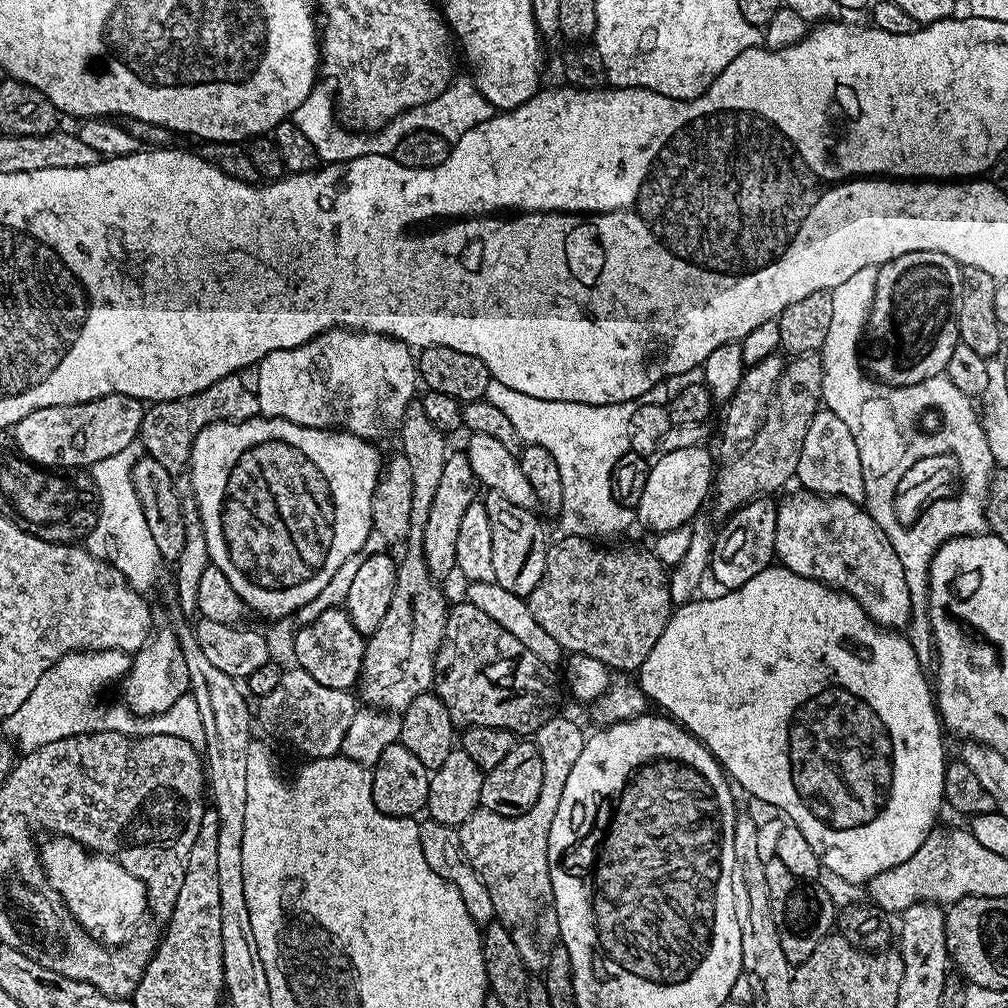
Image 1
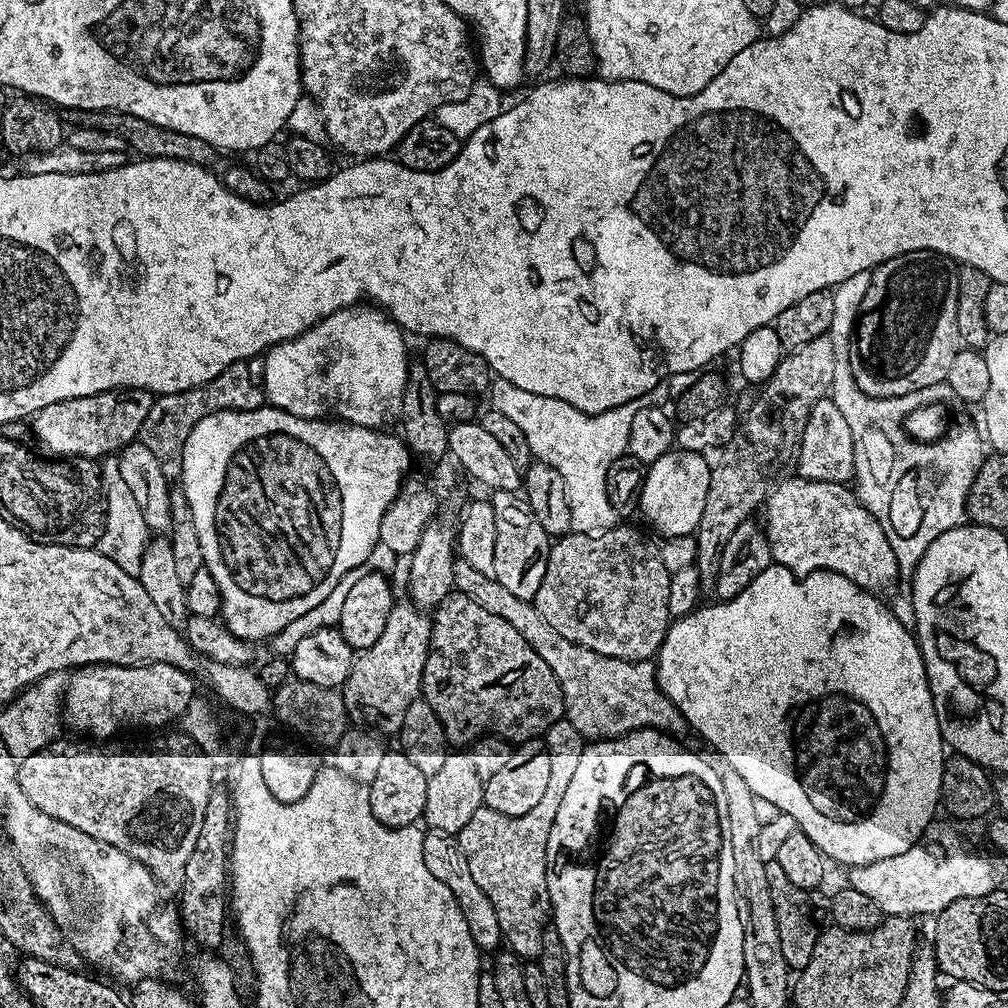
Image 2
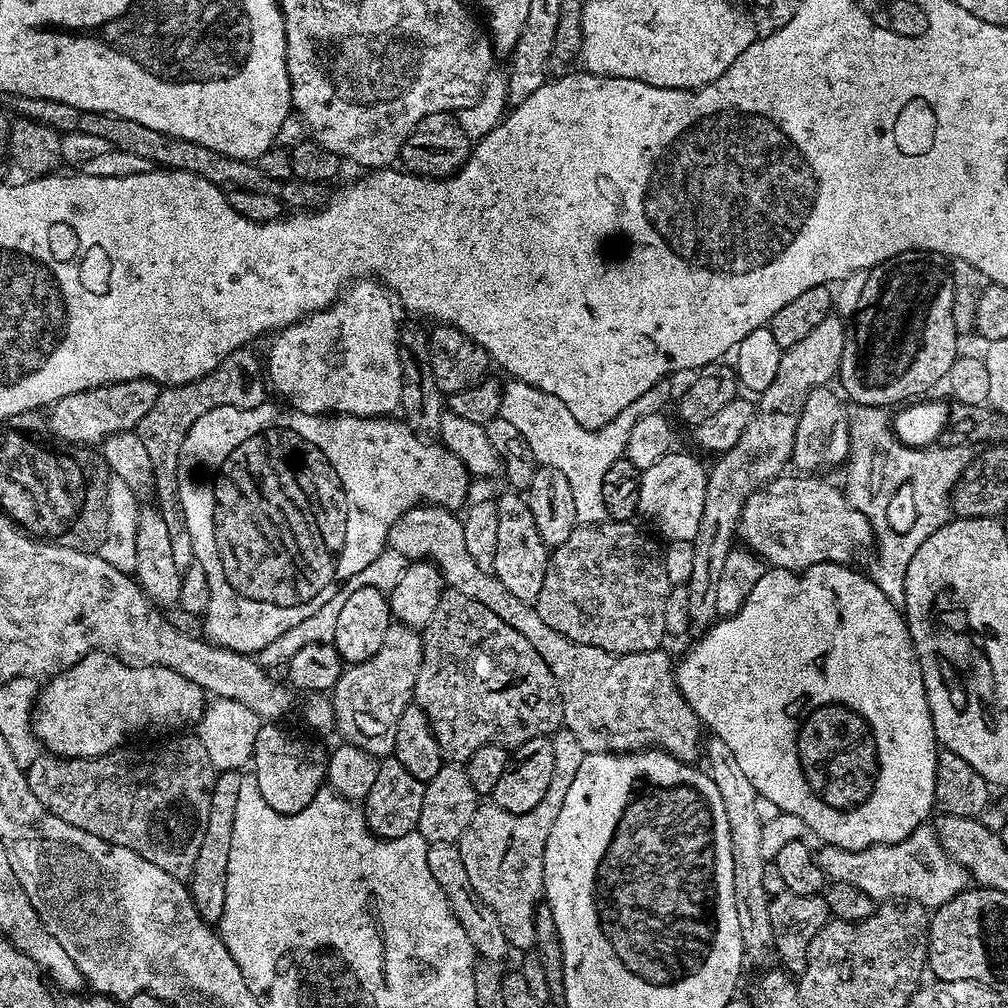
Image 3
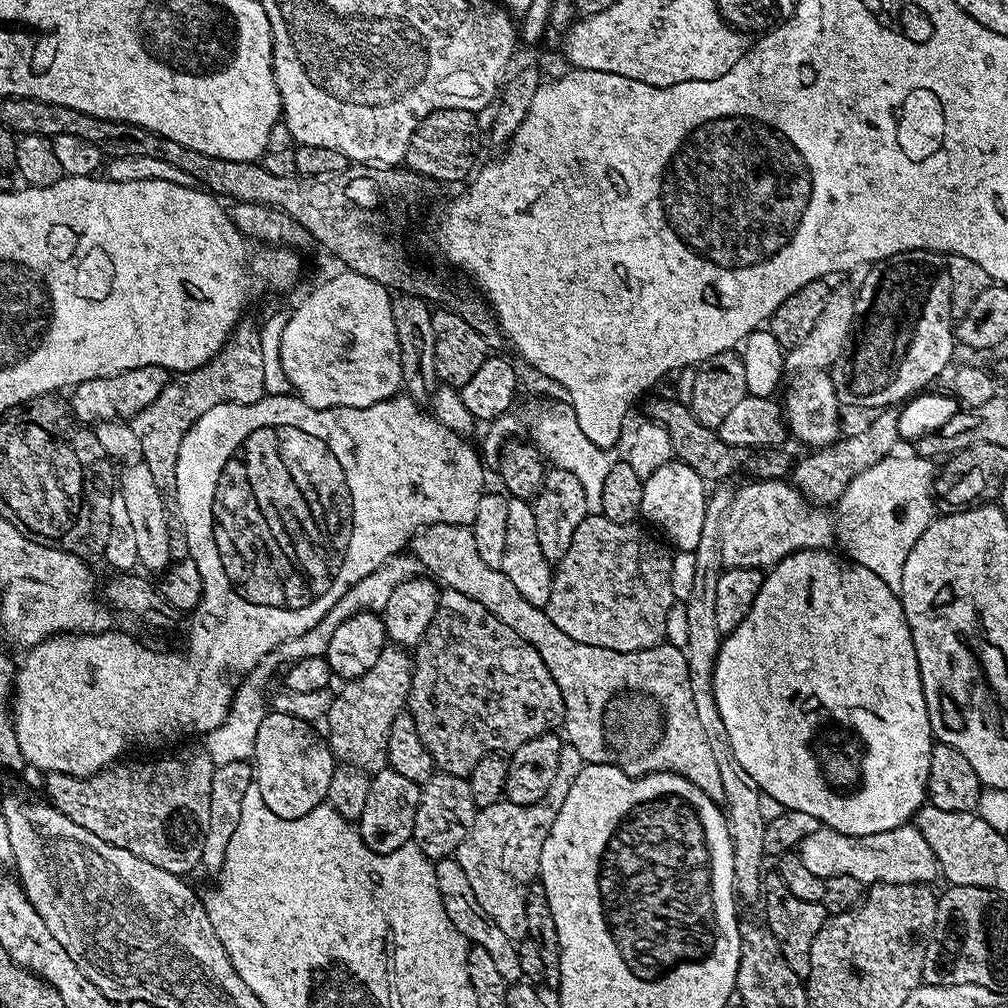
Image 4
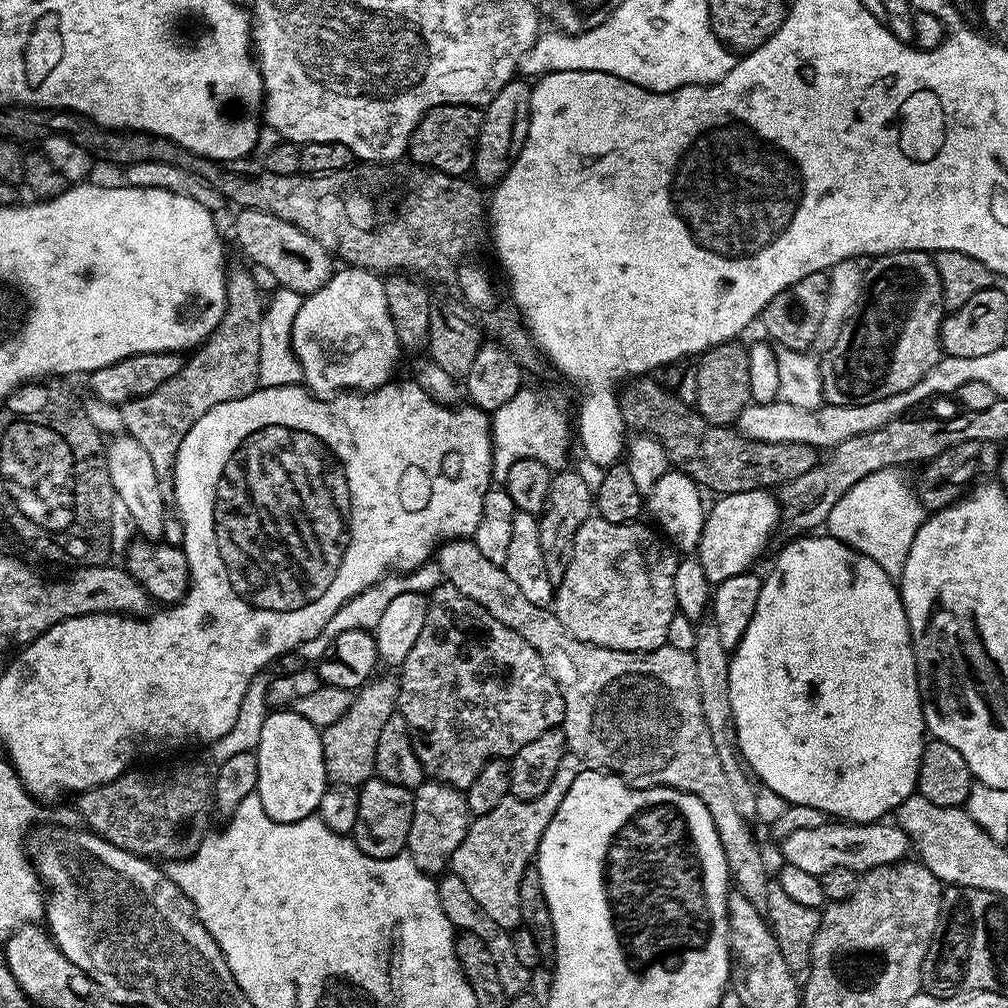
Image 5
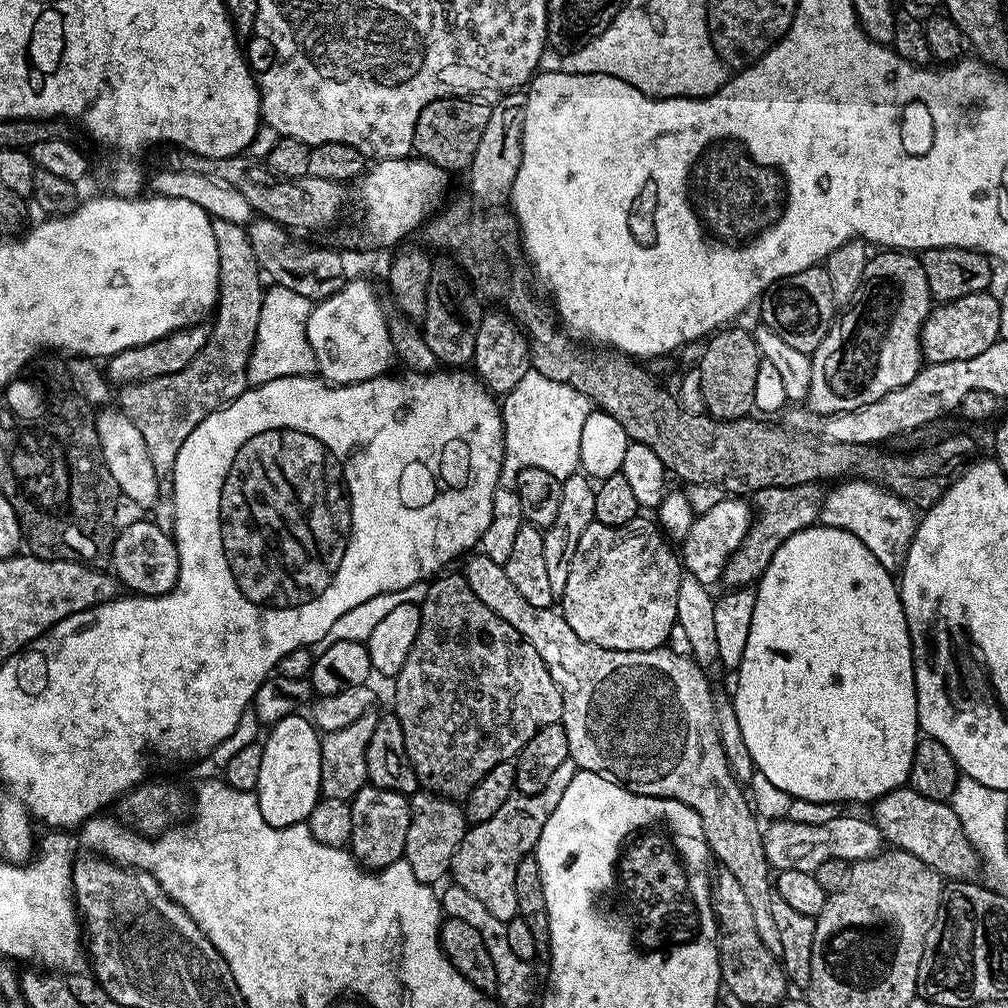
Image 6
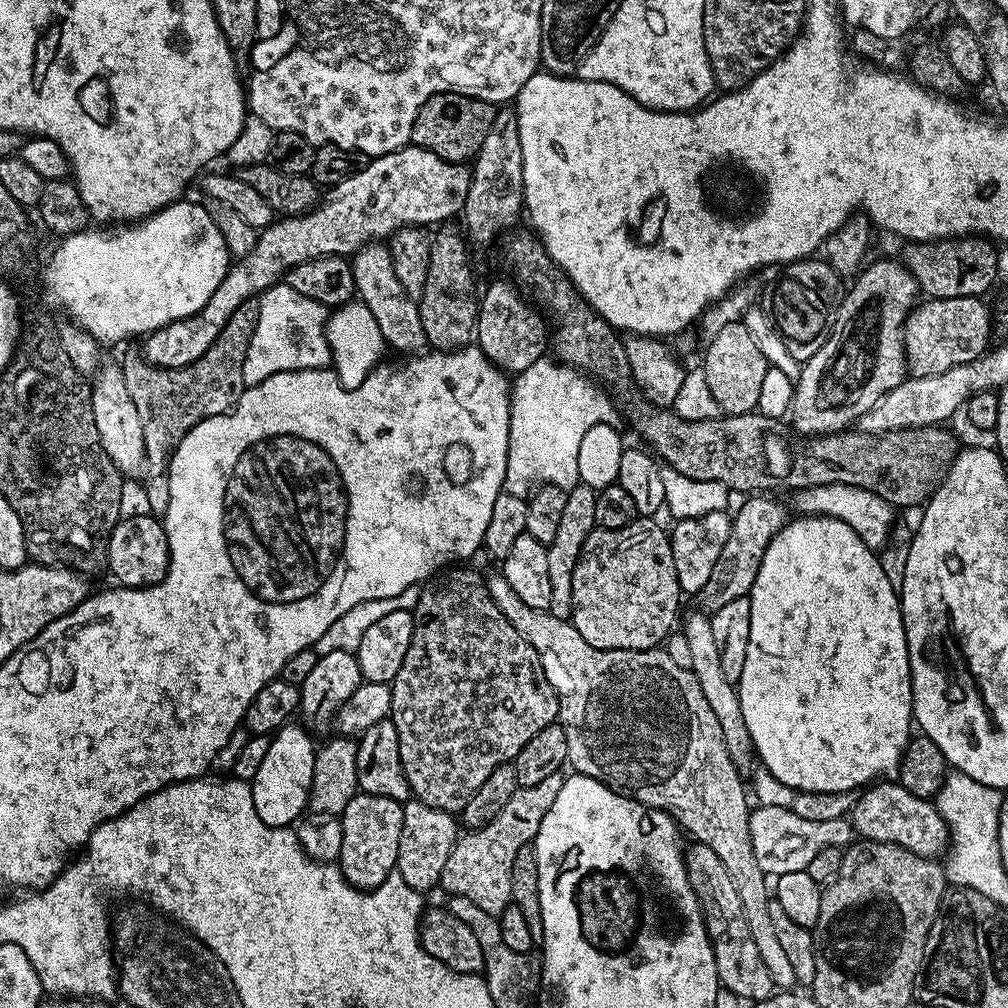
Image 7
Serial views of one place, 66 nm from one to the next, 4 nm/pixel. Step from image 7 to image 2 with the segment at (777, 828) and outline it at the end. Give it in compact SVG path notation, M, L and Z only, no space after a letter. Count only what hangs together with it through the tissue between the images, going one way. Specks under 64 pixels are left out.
M933 819L926 830L902 854L878 862L849 867L847 883L854 890L874 898L884 916L935 917L958 898L978 898L997 891L996 868L984 856L971 852L964 840L947 824L947 819Z

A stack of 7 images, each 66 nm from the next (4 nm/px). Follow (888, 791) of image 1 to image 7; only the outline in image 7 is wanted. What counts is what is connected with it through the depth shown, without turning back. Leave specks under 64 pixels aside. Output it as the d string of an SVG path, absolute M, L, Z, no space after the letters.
M801 515L799 518L789 519L784 529L772 539L770 546L766 546L766 554L762 558L762 566L758 566L758 578L754 578L754 586L748 596L748 601L750 602L750 642L746 650L746 666L742 666L742 678L738 685L738 691L742 706L742 718L746 720L746 727L750 732L750 738L753 739L755 755L758 757L759 763L760 760L764 763L765 773L778 782L785 783L786 786L795 789L797 793L808 791L857 791L863 789L865 786L871 785L873 782L879 781L881 778L887 777L884 776L887 772L895 773L900 767L900 759L904 757L904 748L908 745L910 739L909 733L911 733L914 728L914 717L912 714L912 675L910 674L910 662L908 661L904 619L900 613L900 598L894 586L890 584L885 571L882 570L879 555L877 555L873 549L868 548L866 542L862 542L862 538L858 538L858 534L854 534L854 530L850 530L850 526L841 524L838 518Z

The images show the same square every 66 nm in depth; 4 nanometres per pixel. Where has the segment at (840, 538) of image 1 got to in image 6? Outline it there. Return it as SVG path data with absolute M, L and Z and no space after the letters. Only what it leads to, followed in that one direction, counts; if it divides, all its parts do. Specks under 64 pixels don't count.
M725 498L693 519L690 530L682 541L682 568L687 575L707 586L721 583L728 560L740 549L740 543L747 538L748 529L754 523L753 509L748 509L744 504L747 503L740 498Z

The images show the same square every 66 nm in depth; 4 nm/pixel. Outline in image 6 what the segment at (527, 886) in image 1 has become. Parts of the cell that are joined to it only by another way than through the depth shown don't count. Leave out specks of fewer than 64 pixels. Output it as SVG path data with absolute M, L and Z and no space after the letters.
M571 759L562 762L562 766L554 769L550 782L546 782L546 786L542 786L540 792L529 796L525 792L516 792L510 798L506 798L506 802L502 802L494 818L486 818L486 822L471 825L465 831L458 850L452 856L450 876L454 883L462 886L462 890L474 894L474 898L478 898L478 902L482 902L482 906L486 906L486 910L494 914L494 918L505 922L517 919L518 894L514 894L514 874L518 874L518 862L535 849L538 838L542 834L542 826L546 826L546 818L554 814L554 806L558 806L562 794L566 794L566 786L570 786L577 771L576 763Z

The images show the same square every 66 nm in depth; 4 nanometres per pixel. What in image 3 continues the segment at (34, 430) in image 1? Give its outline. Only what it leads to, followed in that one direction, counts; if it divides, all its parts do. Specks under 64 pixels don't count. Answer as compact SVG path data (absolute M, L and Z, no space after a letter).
M147 377L134 378L133 380L118 380L113 384L100 384L97 388L86 388L81 392L75 392L74 394L66 394L61 400L56 401L55 404L51 405L50 412L52 412L52 417L49 418L48 424L52 427L52 432L60 440L65 440L65 445L68 446L96 446L101 443L101 441L107 439L108 436L118 434L122 431L133 431L137 424L140 424L142 418L146 416L154 406L154 402L158 402L162 388L161 385L157 384L154 380L148 380Z

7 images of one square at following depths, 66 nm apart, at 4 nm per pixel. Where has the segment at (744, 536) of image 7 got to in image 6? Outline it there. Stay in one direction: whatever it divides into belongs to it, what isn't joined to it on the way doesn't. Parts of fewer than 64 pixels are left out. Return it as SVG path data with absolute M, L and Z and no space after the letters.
M803 484L802 486L770 486L766 490L754 493L755 507L764 511L764 517L757 519L748 529L748 536L740 543L740 549L728 560L724 568L722 584L725 589L752 586L763 576L766 566L770 566L770 558L774 558L774 550L790 534L798 534L798 530L813 527L820 519L822 503L820 484Z

